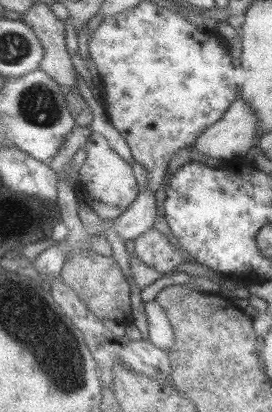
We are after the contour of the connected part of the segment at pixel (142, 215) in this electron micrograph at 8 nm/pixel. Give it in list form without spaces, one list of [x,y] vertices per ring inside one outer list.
[[[131,163],[133,176],[137,181],[138,195],[129,203],[129,206],[113,219],[113,229],[121,240],[134,239],[147,232],[153,226],[156,207],[154,192],[148,189],[147,173],[138,163]]]

